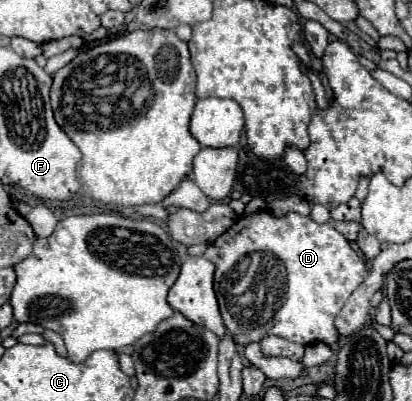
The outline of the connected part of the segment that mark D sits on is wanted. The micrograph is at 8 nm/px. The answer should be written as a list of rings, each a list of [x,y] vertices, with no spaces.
[[[261,210],[261,212],[255,212],[255,214],[249,214],[249,216],[241,216],[237,218],[237,222],[223,234],[219,236],[219,240],[215,240],[213,244],[209,244],[207,252],[205,252],[205,258],[211,260],[215,266],[219,264],[219,268],[215,270],[215,294],[217,294],[217,300],[219,300],[219,310],[221,310],[221,316],[223,316],[223,322],[225,322],[225,328],[229,330],[229,334],[233,336],[233,340],[241,346],[249,344],[249,342],[261,342],[265,336],[281,336],[281,338],[287,338],[295,344],[313,344],[313,342],[323,342],[323,344],[335,344],[339,340],[339,334],[333,326],[333,320],[335,316],[339,314],[339,310],[343,308],[343,304],[347,302],[347,298],[353,294],[353,290],[367,278],[367,266],[363,264],[363,260],[355,254],[355,250],[349,246],[349,242],[331,226],[331,222],[325,222],[325,224],[317,224],[313,222],[309,216],[301,216],[297,212],[287,212],[285,216],[273,216],[271,212],[267,210]]]

